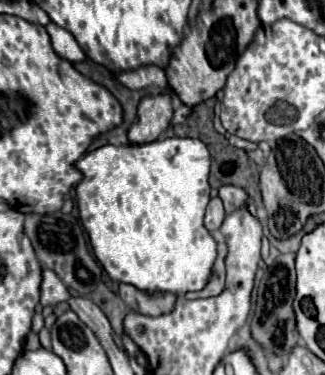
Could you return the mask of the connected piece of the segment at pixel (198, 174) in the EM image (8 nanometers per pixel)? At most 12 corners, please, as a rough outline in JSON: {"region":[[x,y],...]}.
{"region":[[199,139],[105,145],[77,163],[81,223],[111,281],[201,291]]}

